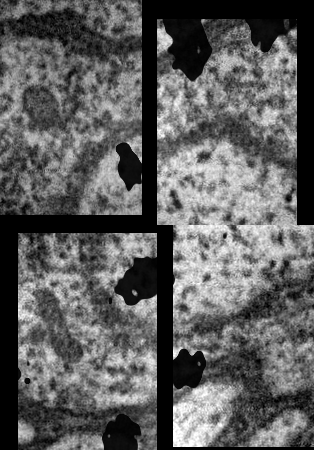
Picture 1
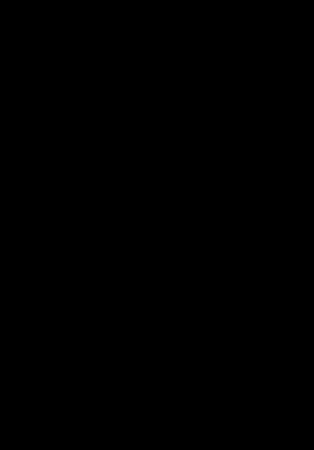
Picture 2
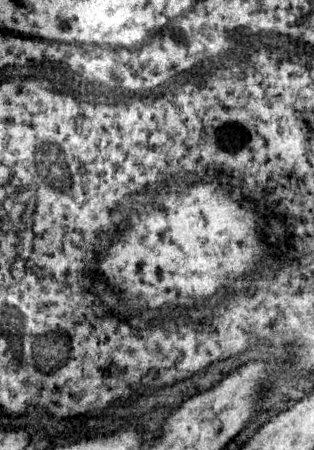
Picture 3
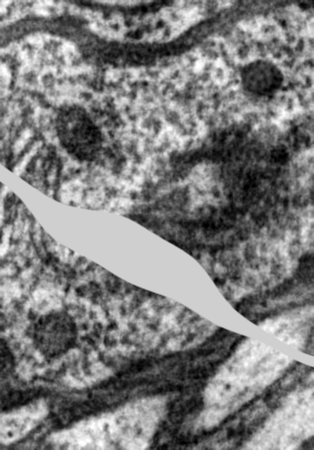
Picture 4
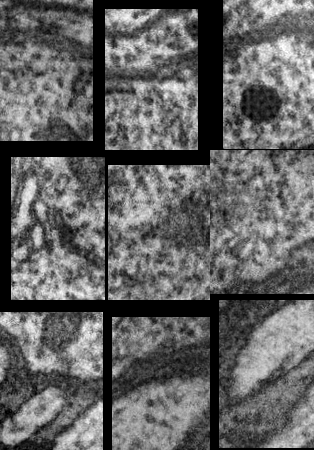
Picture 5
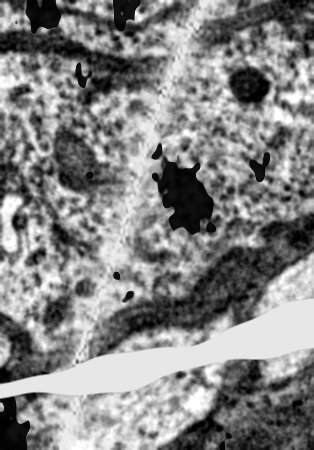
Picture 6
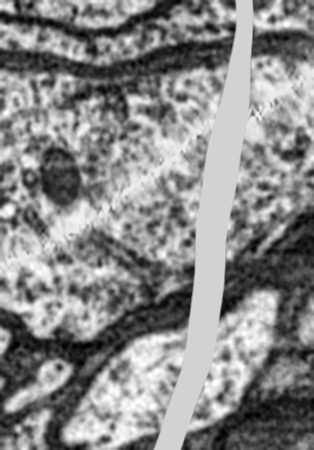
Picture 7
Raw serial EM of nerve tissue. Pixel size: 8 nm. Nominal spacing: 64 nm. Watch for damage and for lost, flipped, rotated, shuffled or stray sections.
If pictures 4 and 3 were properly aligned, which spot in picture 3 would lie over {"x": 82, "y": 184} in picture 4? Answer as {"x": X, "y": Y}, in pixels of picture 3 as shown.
{"x": 59, "y": 231}

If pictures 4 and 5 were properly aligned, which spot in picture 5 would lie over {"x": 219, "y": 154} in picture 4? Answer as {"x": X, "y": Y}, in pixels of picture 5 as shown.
{"x": 208, "y": 191}

